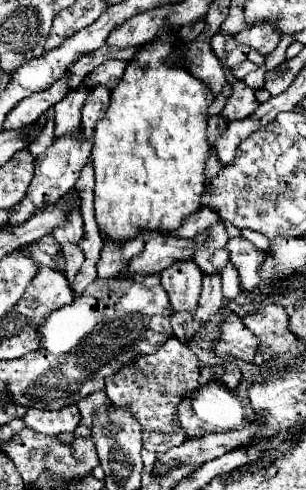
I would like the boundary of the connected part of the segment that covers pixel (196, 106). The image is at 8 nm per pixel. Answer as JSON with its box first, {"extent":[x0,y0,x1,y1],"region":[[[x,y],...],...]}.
{"extent":[92,31,214,243],"region":[[[168,31],[168,35],[160,35],[160,39],[146,43],[136,53],[128,65],[128,71],[124,71],[124,77],[110,95],[110,107],[104,119],[100,119],[94,129],[92,165],[96,175],[96,223],[100,233],[116,243],[130,241],[144,231],[160,235],[172,233],[186,217],[200,211],[200,197],[206,191],[204,163],[210,155],[206,139],[206,109],[214,99],[208,95],[204,83],[196,83],[188,71],[182,67],[168,67],[164,63],[168,51],[172,51],[172,45],[176,43],[174,33]]]}

